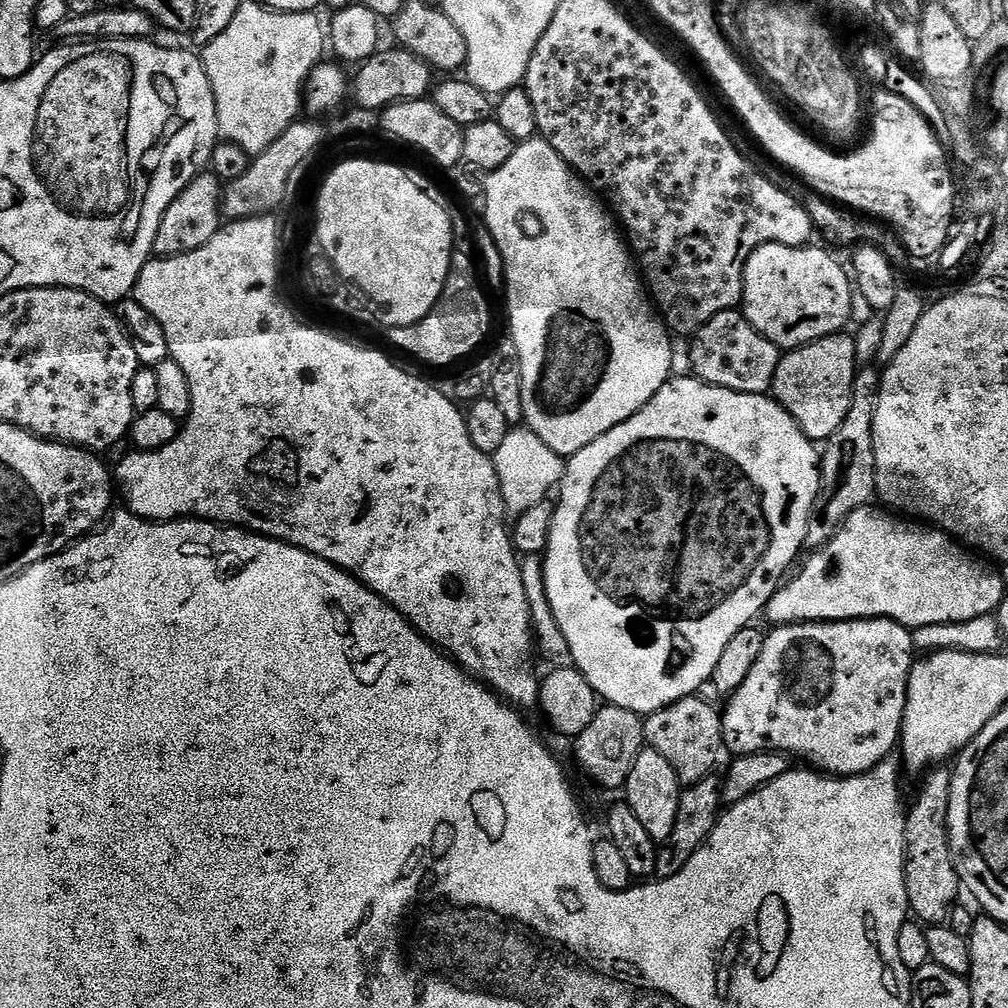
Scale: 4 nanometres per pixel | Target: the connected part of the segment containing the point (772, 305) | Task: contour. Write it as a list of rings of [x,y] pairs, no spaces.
[[[767,244],[754,254],[746,262],[744,271],[744,299],[742,311],[744,317],[754,326],[758,334],[762,334],[770,342],[774,342],[781,350],[800,348],[815,340],[821,340],[827,336],[834,336],[845,331],[849,327],[851,318],[851,294],[854,289],[850,272],[831,256],[831,251],[823,247],[791,248],[781,244]]]

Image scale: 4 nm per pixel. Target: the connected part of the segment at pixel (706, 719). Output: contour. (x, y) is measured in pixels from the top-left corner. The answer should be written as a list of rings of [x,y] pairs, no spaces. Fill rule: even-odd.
[[[699,695],[687,696],[670,706],[666,706],[657,712],[647,713],[644,720],[644,742],[647,747],[658,750],[670,766],[674,766],[674,774],[678,774],[681,785],[689,786],[698,783],[702,779],[711,777],[716,771],[716,763],[720,760],[720,752],[724,748],[724,721],[721,713],[716,712],[707,704],[706,701],[700,700]]]

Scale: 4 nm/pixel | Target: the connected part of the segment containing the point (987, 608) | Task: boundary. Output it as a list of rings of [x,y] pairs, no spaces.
[[[876,506],[854,510],[854,514],[846,518],[838,534],[834,534],[832,541],[815,549],[809,555],[812,557],[795,569],[796,577],[794,572],[791,578],[785,579],[777,588],[766,609],[769,625],[879,618],[893,620],[895,624],[903,624],[911,630],[935,624],[966,622],[970,618],[995,613],[1000,603],[1006,599],[1006,587],[995,571],[992,573],[978,561],[964,556],[968,555],[965,549],[944,532],[928,526],[917,526],[904,518],[896,521],[895,518],[897,519],[891,511],[881,510]]]

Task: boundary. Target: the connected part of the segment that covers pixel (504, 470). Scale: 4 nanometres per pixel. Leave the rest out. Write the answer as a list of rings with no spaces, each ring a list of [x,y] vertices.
[[[527,426],[513,427],[506,434],[502,446],[498,446],[498,450],[491,457],[492,464],[496,467],[496,473],[498,474],[504,507],[512,514],[530,510],[530,506],[538,506],[538,502],[549,499],[550,493],[548,491],[551,488],[553,491],[560,481],[564,479],[565,457],[560,456],[554,450],[550,450],[550,446],[546,446],[546,442],[542,442],[542,438],[538,438],[538,434],[534,434]]]

